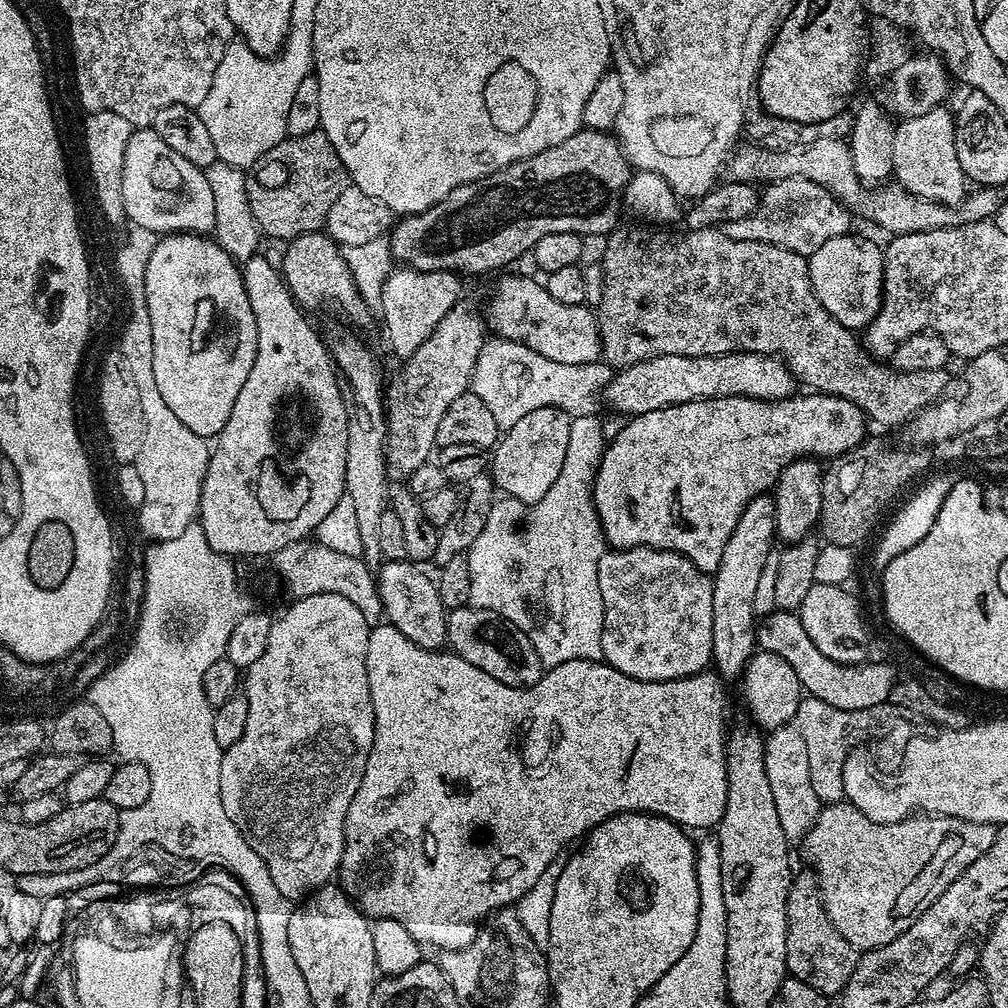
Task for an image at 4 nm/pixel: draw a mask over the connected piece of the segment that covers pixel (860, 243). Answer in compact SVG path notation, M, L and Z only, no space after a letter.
M849 234L830 238L813 256L807 257L808 273L814 294L842 326L867 329L876 319L884 300L884 254L881 245L864 236Z

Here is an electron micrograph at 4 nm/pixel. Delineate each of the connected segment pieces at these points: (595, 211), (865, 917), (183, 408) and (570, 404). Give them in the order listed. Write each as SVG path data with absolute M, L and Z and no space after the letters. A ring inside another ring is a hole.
M584 128L566 138L566 142L542 150L542 154L522 158L510 166L502 166L502 170L494 170L494 174L486 174L486 178L450 190L450 194L430 206L430 210L397 219L388 236L392 259L397 265L417 268L419 272L484 276L487 272L507 269L520 254L532 250L538 238L546 238L546 234L573 232L585 238L607 237L621 223L624 187L629 179L630 165L615 135Z
M825 804L820 809L814 826L804 835L802 847L808 859L807 867L818 878L820 897L824 903L830 922L834 922L834 930L850 942L861 953L872 948L886 946L886 942L894 942L898 934L902 934L944 893L944 888L954 882L970 866L970 862L978 862L990 846L994 846L997 825L970 822L953 816L934 816L931 814L914 814L914 856L900 856L900 820L883 824L870 822L853 804Z
M192 230L170 232L161 235L154 252L146 262L146 310L152 323L152 365L154 382L170 406L171 412L194 434L215 438L234 402L246 382L246 374L254 367L258 350L258 330L254 310L250 310L250 298L246 298L244 273L241 265L215 239L195 236Z
M488 338L478 354L478 362L474 362L470 391L486 402L490 414L494 414L494 422L498 422L501 430L506 430L524 415L543 408L561 408L571 417L597 415L596 407L602 404L602 393L613 375L613 369L603 362L553 362L550 358L542 358L538 350L522 346L517 340Z

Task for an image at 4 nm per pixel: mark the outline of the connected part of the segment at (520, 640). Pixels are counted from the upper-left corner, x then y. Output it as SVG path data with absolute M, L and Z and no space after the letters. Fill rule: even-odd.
M465 606L451 609L447 620L447 647L470 662L470 666L478 666L478 670L486 670L486 674L498 678L498 682L515 688L529 688L544 675L546 669L528 635L509 620L502 619L498 612Z

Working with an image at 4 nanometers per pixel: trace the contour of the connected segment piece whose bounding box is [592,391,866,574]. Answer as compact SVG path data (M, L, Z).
M813 391L812 396L793 394L784 400L769 402L755 400L752 396L715 396L709 400L682 402L674 406L666 406L662 410L650 410L641 416L631 417L621 427L620 433L607 441L600 466L596 470L596 480L592 484L592 497L596 513L600 516L600 528L604 531L604 539L612 548L661 548L671 552L681 552L698 570L714 574L718 570L718 562L722 562L722 550L726 550L726 542L730 542L730 534L734 534L734 526L738 526L738 518L742 518L742 510L754 498L771 493L776 486L776 479L797 458L835 458L852 448L859 448L866 439L864 411L857 404L841 396L829 396Z

